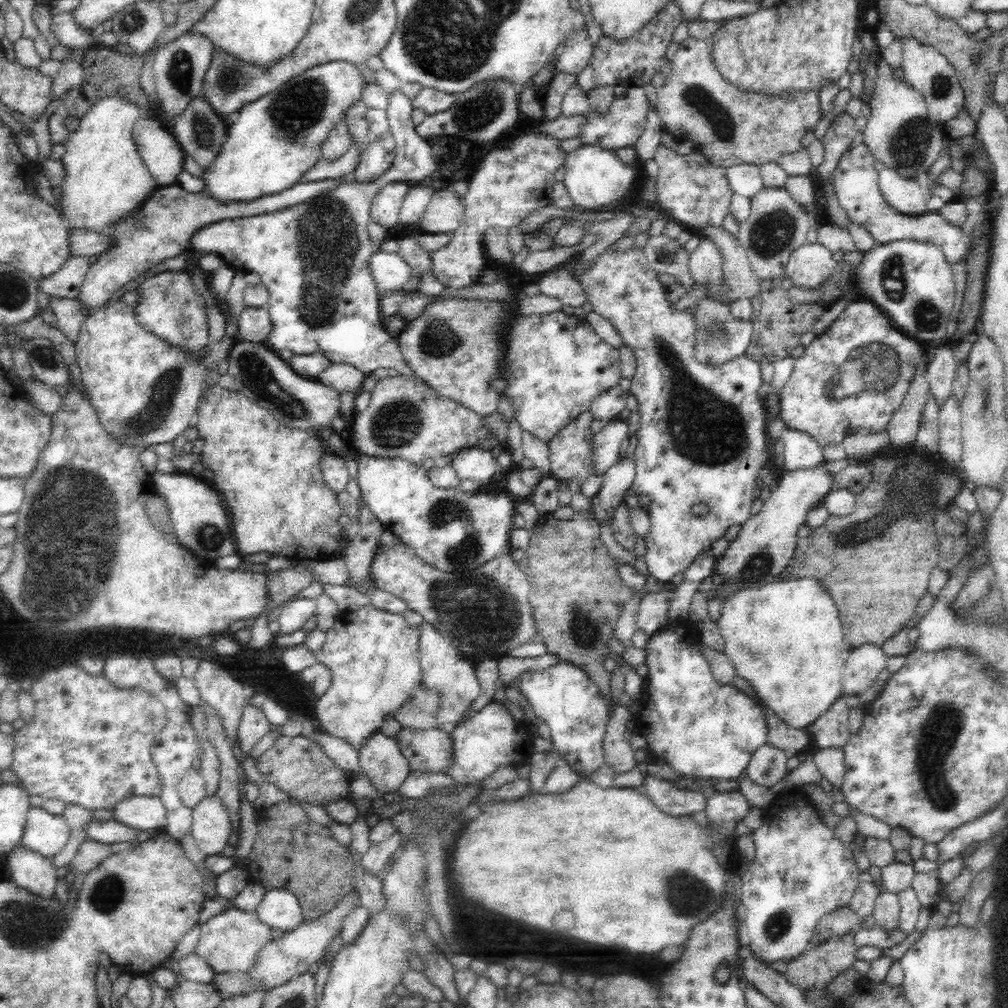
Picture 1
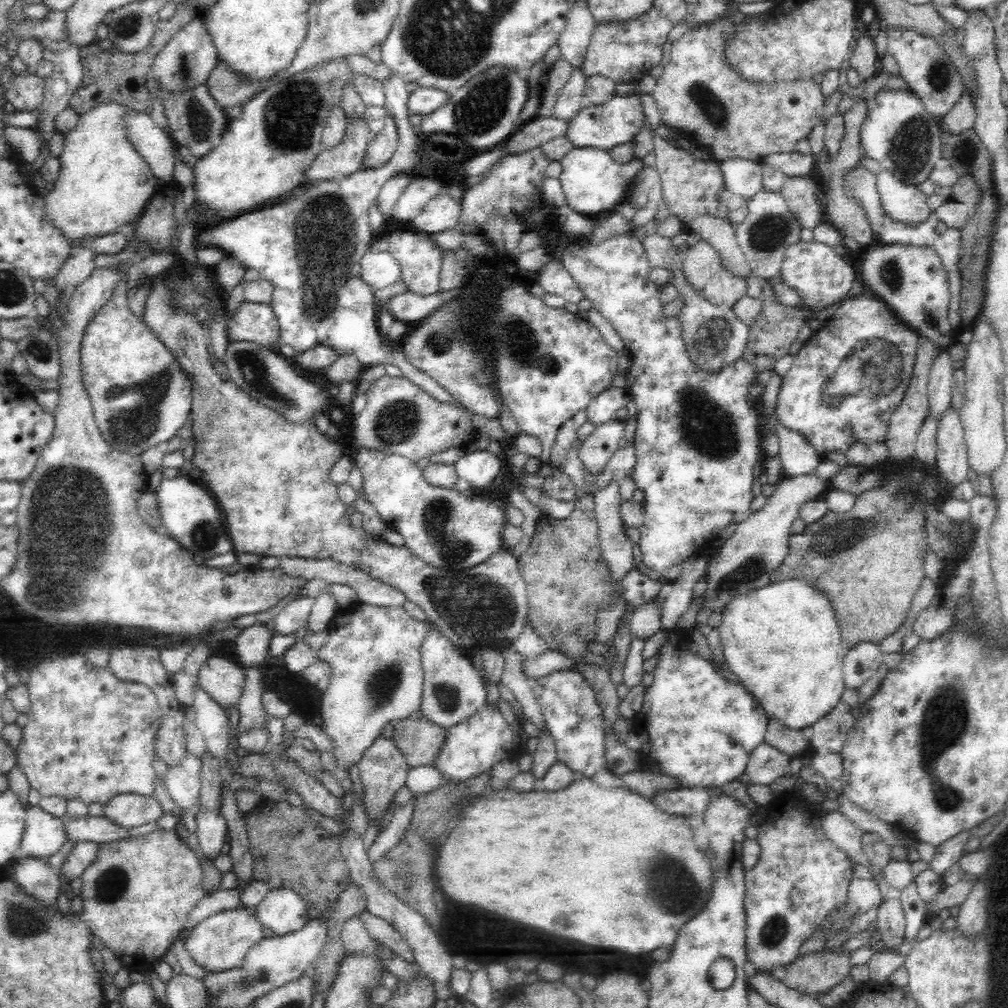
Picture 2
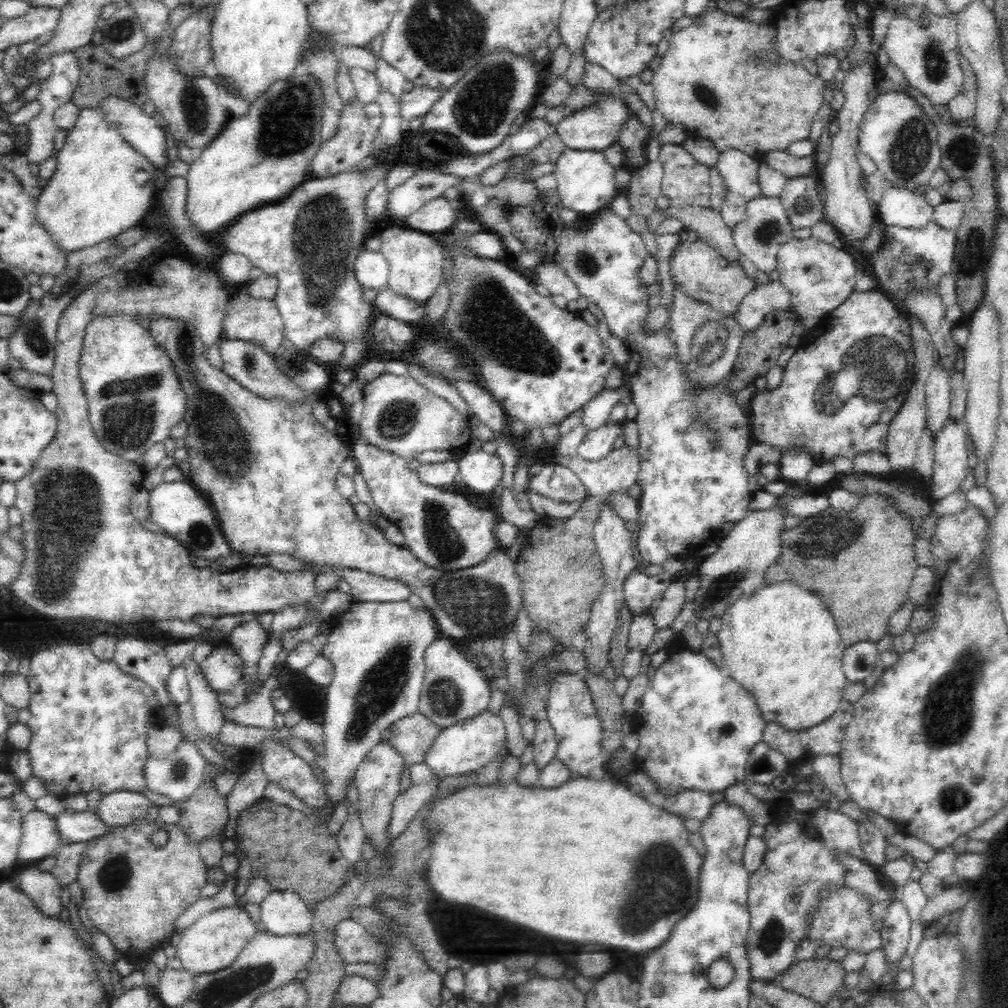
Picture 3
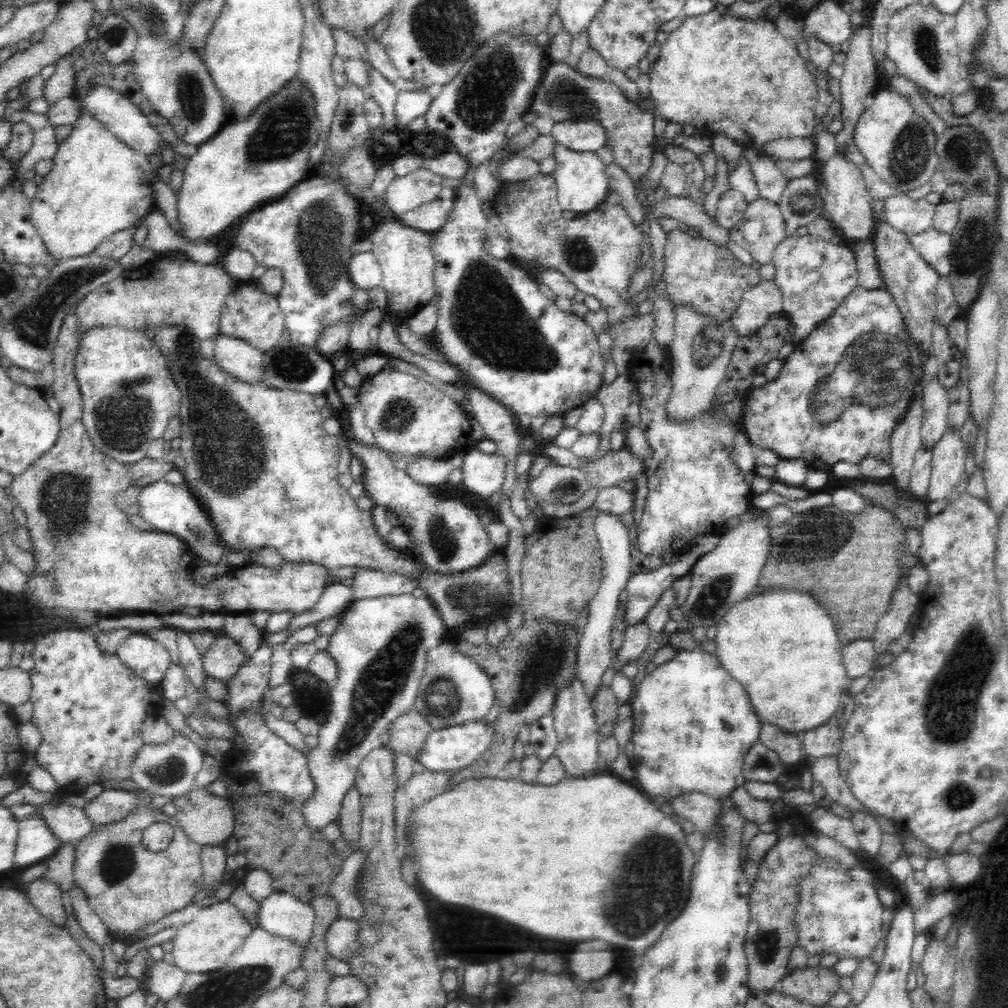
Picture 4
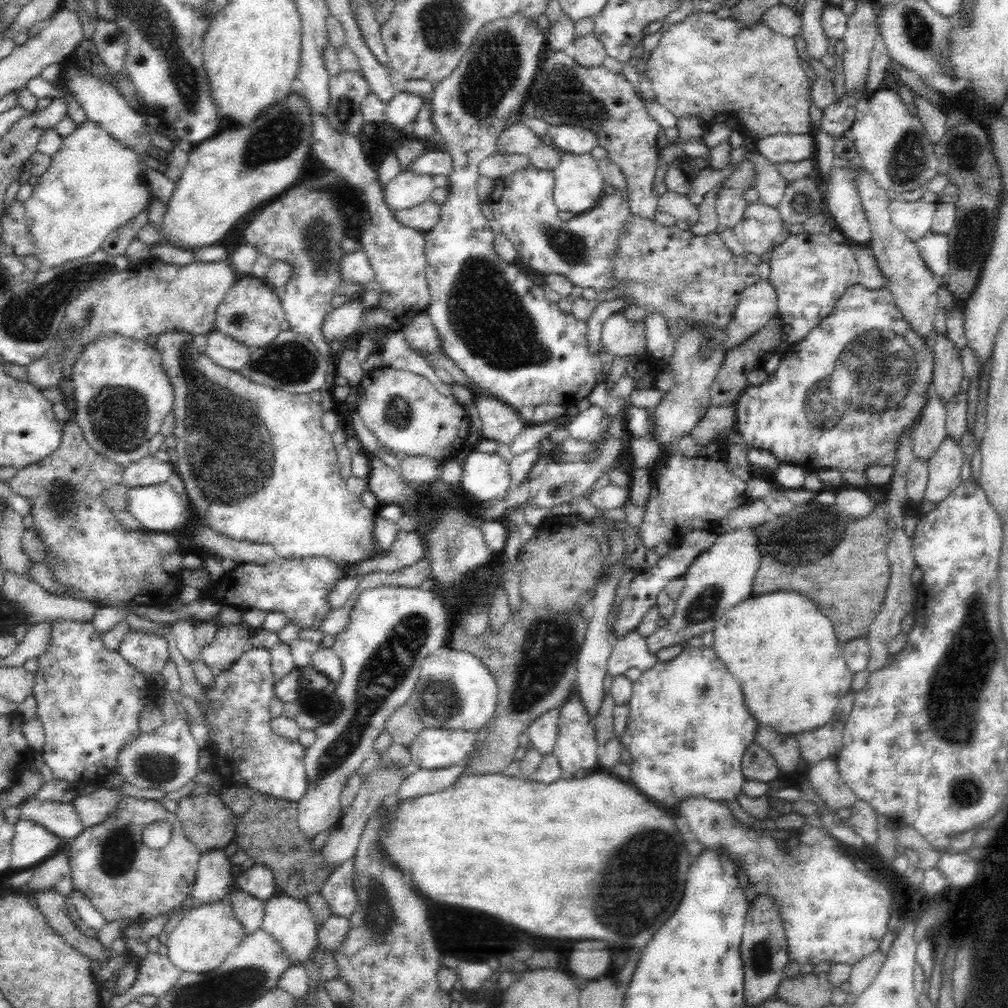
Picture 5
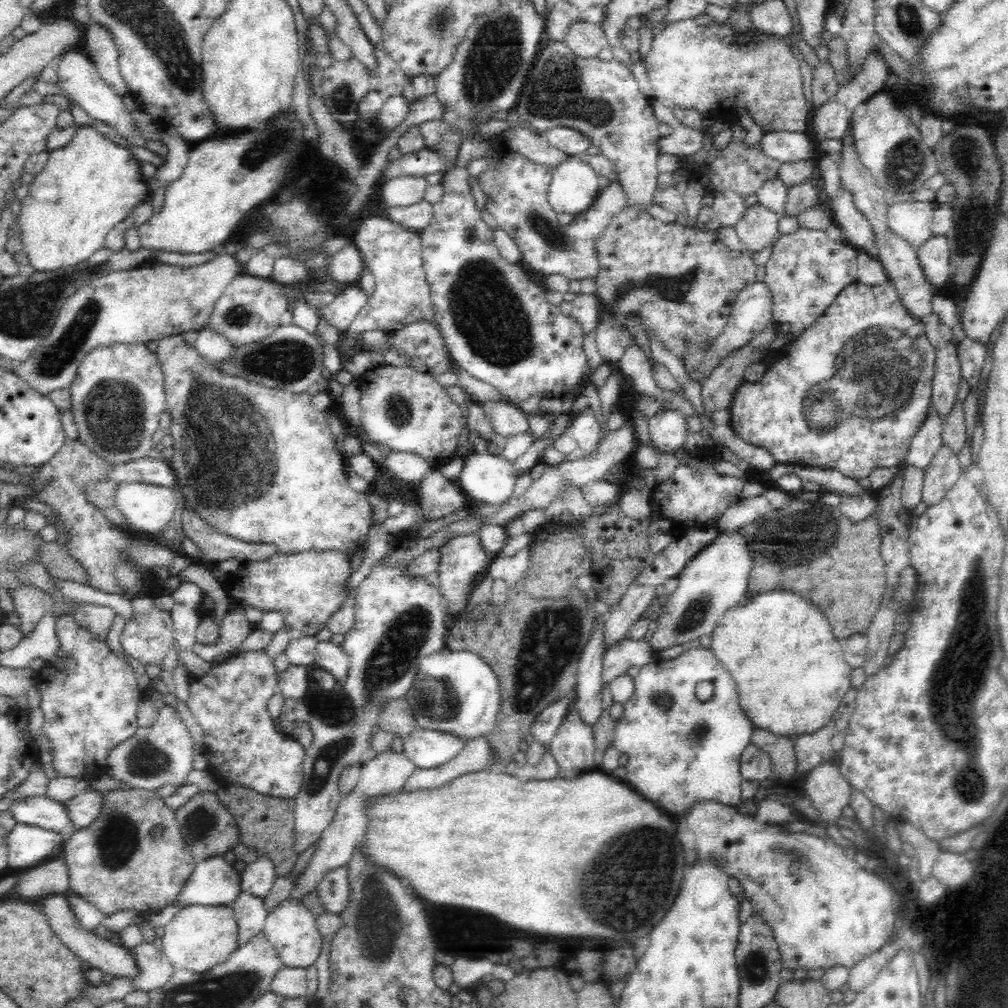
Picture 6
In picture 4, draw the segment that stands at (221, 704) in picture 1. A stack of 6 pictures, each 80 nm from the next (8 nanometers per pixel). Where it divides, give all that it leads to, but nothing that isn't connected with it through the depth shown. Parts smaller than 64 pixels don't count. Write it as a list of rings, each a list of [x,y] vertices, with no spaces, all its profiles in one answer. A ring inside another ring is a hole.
[[[224,632],[217,633],[215,641],[202,658],[205,674],[223,683],[234,678],[236,670],[245,660],[241,646]]]

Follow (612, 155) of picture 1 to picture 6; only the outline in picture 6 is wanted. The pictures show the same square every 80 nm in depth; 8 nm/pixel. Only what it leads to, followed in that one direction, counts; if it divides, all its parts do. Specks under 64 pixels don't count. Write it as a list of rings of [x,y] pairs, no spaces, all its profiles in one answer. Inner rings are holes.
[[[574,156],[554,169],[548,201],[556,214],[577,216],[592,206],[600,190],[598,173]]]

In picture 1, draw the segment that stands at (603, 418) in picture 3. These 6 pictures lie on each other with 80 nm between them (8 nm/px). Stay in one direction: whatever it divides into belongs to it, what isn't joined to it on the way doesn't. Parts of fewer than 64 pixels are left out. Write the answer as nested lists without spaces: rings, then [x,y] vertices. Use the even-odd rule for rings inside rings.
[[[619,385],[601,392],[591,402],[589,412],[593,415],[593,420],[605,420],[610,423],[622,417],[629,394],[631,394],[630,390],[622,390]]]

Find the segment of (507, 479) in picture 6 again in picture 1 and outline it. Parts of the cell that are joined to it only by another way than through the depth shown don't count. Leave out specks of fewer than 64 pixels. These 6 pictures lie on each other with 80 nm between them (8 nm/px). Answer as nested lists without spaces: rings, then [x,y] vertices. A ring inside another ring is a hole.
[[[464,447],[455,453],[456,456],[452,458],[450,464],[462,481],[470,479],[483,485],[488,483],[492,475],[499,470],[491,448]]]

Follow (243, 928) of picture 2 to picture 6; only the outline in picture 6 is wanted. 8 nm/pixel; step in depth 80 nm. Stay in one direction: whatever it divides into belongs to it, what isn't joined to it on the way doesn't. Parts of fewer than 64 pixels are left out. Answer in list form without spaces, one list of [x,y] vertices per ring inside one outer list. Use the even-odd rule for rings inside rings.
[[[190,905],[177,907],[175,915],[163,926],[162,954],[176,969],[202,973],[224,962],[238,946],[238,925],[228,905]]]

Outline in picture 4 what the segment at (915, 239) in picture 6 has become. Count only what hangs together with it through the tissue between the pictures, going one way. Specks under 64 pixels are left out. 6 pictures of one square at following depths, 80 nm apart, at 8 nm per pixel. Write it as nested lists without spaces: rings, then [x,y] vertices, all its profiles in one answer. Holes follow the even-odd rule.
[[[895,193],[884,199],[885,221],[904,234],[920,234],[932,225],[935,205],[925,198],[911,200],[906,194]]]

